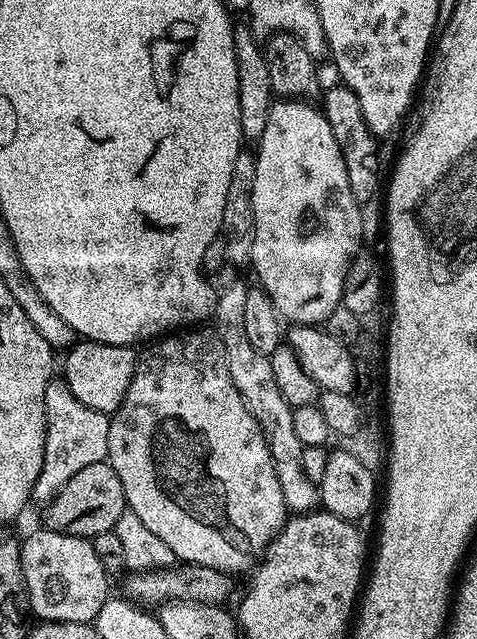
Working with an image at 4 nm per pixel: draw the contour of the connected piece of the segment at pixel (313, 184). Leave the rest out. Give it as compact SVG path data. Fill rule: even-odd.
M280 99L272 103L269 110L269 122L265 122L265 134L257 141L257 155L255 156L255 177L253 178L253 198L251 209L255 219L255 241L251 251L250 267L255 268L259 275L258 283L269 294L269 298L275 303L280 317L284 321L295 326L319 326L322 325L343 303L343 283L345 274L353 262L353 258L359 255L363 244L363 212L364 209L353 198L353 190L349 190L349 173L345 170L345 158L337 146L337 138L333 138L333 130L322 111L314 103L300 102L297 100Z

